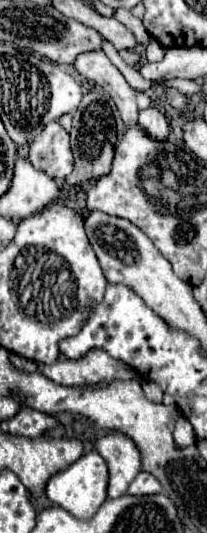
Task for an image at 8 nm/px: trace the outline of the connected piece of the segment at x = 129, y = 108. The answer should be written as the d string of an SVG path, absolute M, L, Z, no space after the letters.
M91 50L83 52L75 58L73 68L87 78L89 82L101 86L105 92L111 94L115 100L121 118L127 128L133 128L137 122L137 104L135 104L135 90L127 84L127 80L121 76L121 72L111 64L111 60L105 56L103 50Z

